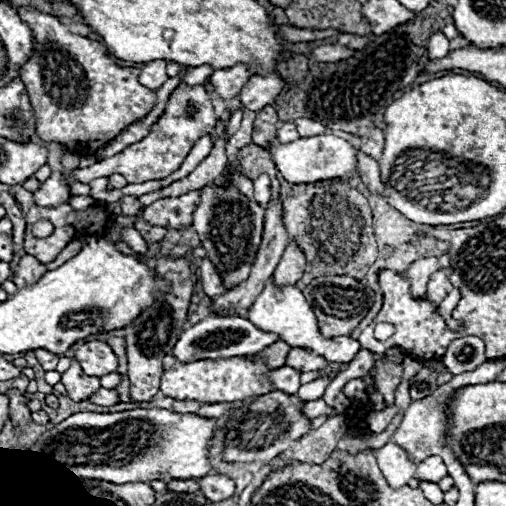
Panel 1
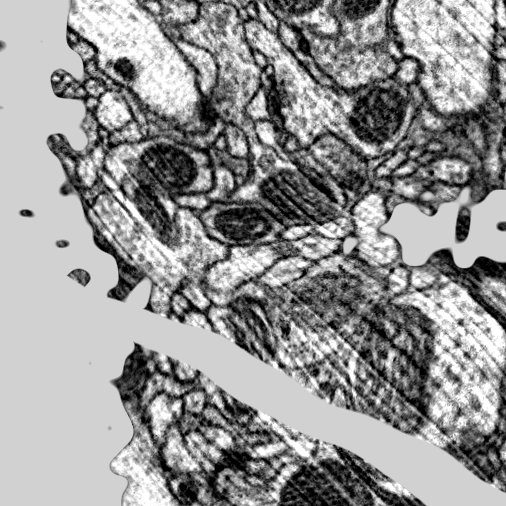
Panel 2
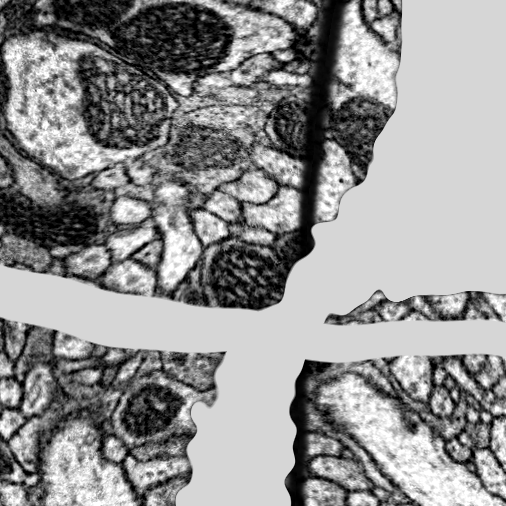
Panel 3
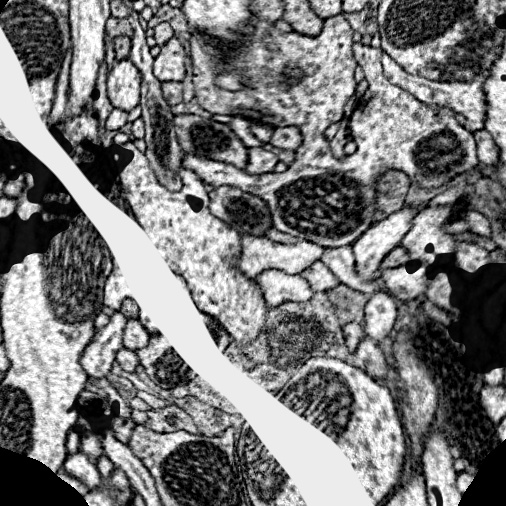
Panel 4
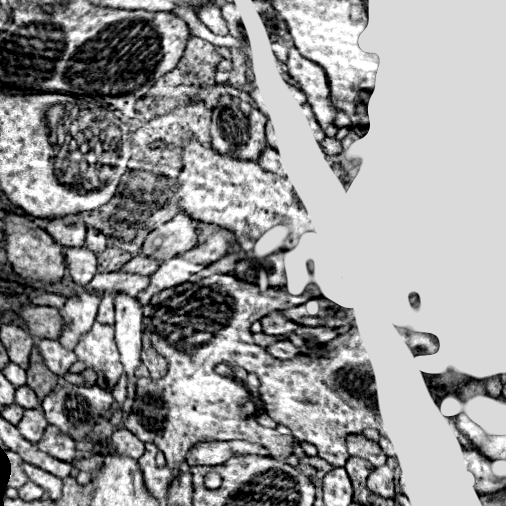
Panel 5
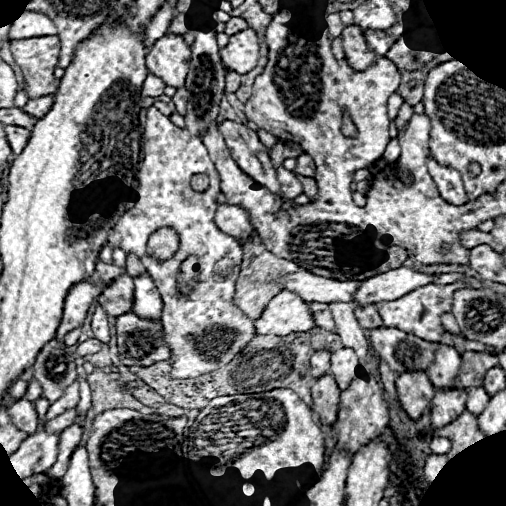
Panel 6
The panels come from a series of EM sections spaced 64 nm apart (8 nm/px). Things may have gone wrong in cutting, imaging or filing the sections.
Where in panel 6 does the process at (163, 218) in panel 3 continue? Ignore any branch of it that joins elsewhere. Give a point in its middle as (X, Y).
(387, 285)

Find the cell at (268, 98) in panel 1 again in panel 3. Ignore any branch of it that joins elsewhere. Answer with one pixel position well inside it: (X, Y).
(91, 262)

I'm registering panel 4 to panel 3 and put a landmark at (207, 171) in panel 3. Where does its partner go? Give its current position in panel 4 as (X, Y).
(303, 312)

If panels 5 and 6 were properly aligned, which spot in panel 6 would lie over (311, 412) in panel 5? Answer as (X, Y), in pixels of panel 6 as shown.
(358, 117)

